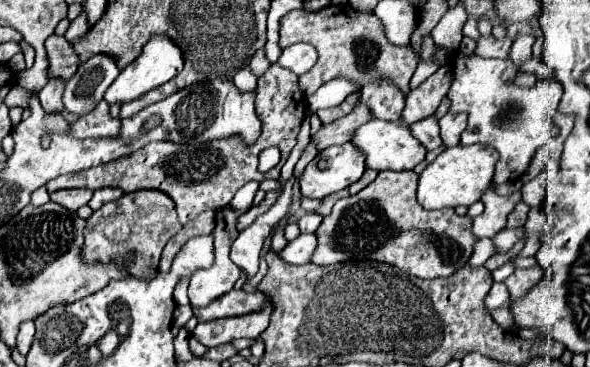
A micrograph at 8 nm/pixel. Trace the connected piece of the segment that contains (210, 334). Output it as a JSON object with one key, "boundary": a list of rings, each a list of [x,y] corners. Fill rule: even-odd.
{"boundary":[[[266,300],[266,306],[262,308],[262,312],[250,314],[250,316],[198,322],[192,336],[206,348],[214,348],[214,346],[232,342],[236,338],[258,338],[266,330],[268,322],[270,322],[270,302]]]}

